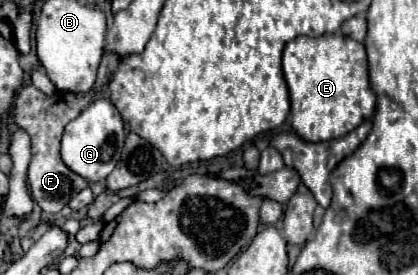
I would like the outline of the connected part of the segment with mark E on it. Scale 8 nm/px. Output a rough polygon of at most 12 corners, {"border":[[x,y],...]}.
{"border":[[286,43],[292,127],[330,141],[374,117],[362,43]]}

